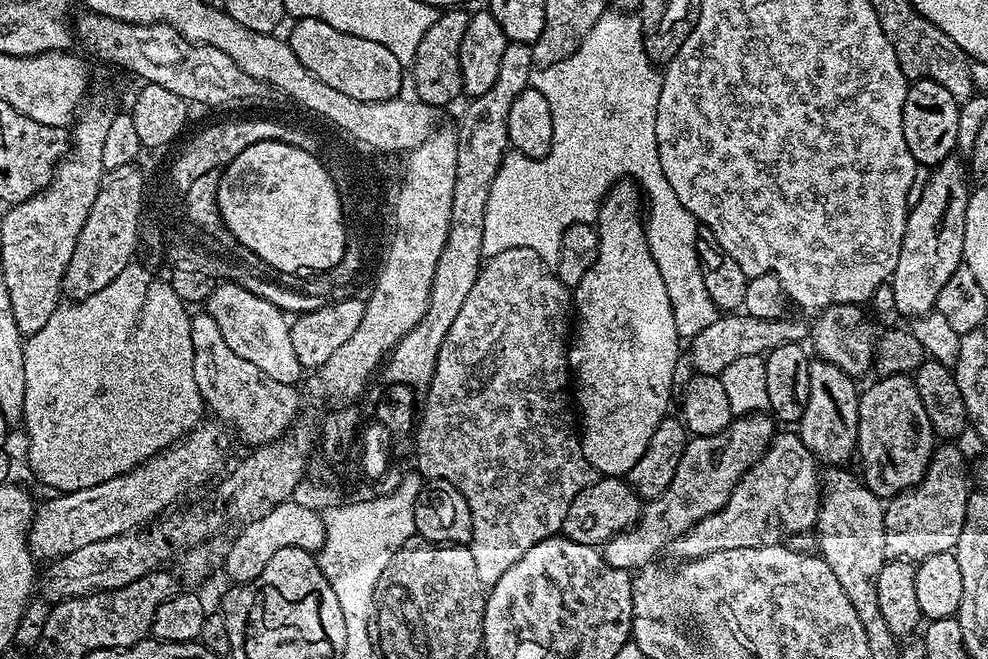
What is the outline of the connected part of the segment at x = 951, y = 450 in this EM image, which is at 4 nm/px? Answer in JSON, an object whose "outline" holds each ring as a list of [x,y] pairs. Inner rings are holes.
{"outline":[[[944,442],[932,453],[926,474],[915,488],[891,497],[884,504],[884,529],[886,530],[885,560],[910,560],[919,562],[931,558],[934,554],[953,551],[958,542],[958,534],[962,534],[962,526],[966,522],[966,506],[970,495],[970,472],[964,469],[964,456],[955,448],[955,443]]]}

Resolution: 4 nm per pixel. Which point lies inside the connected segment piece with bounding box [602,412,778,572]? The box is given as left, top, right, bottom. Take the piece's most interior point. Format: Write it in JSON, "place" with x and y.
{"place":[711,466]}

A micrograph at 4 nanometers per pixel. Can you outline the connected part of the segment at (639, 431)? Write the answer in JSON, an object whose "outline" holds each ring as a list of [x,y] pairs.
{"outline":[[[625,178],[611,185],[605,192],[608,193],[600,209],[594,212],[598,258],[574,289],[574,316],[580,321],[574,324],[574,335],[568,350],[568,366],[574,381],[574,404],[582,421],[582,450],[592,469],[600,476],[624,478],[634,462],[642,458],[642,450],[646,450],[650,434],[654,434],[661,420],[665,419],[668,399],[674,396],[672,379],[674,366],[682,355],[682,344],[680,348],[680,328],[676,325],[678,314],[672,308],[670,294],[666,294],[666,282],[662,282],[658,262],[654,262],[650,254],[639,187]]]}

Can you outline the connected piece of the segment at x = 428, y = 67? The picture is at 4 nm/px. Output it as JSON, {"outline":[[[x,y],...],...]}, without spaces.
{"outline":[[[457,6],[441,11],[436,17],[434,26],[426,30],[422,42],[418,42],[418,54],[410,69],[410,88],[414,91],[415,99],[429,104],[432,108],[443,110],[447,104],[461,99],[462,72],[460,70],[460,51],[462,50],[462,34],[466,34],[469,13],[463,12],[463,7]]]}

